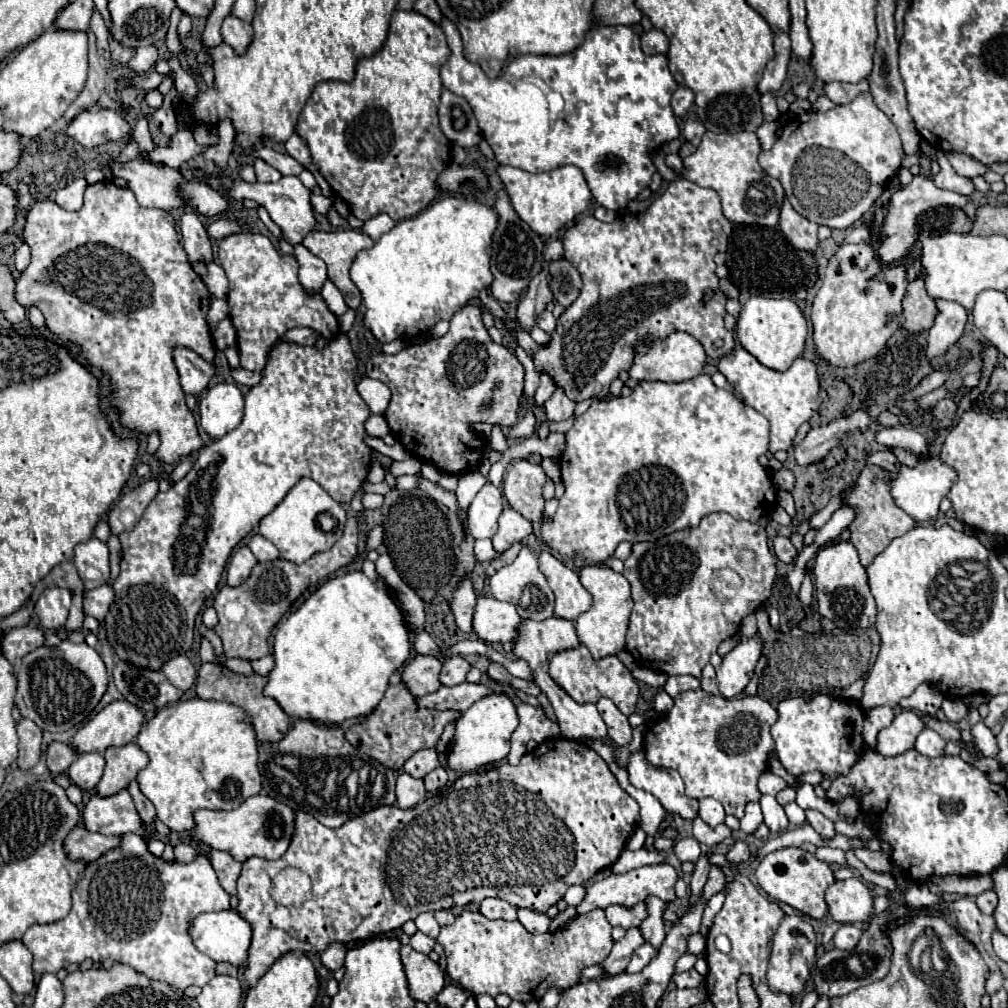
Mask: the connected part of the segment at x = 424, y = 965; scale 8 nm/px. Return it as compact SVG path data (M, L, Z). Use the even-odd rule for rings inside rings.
M409 944L401 946L401 962L409 982L409 994L413 1000L431 1002L443 988L443 970L425 954L415 952Z

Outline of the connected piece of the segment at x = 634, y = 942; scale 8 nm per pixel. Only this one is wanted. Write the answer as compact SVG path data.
M629 928L627 934L625 934L625 938L621 938L619 942L613 944L609 956L607 956L599 966L603 968L603 972L605 972L607 976L617 976L617 974L625 972L631 954L633 954L641 944L645 944L645 940L643 940L639 928Z

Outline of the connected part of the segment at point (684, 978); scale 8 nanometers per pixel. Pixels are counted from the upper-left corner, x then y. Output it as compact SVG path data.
M687 970L673 976L673 982L677 988L697 988L703 982L703 976L697 970Z

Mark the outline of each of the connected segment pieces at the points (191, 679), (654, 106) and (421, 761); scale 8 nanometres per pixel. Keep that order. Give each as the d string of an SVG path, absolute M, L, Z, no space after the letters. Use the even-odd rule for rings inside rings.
M177 656L173 660L169 660L165 666L163 666L163 674L167 676L167 680L181 688L181 690L189 690L193 684L195 684L195 678L197 678L197 670L195 666L189 662L187 656Z
M443 18L441 28L451 48L451 56L441 68L443 86L469 102L477 118L477 124L483 132L483 138L493 148L495 160L503 166L515 166L527 172L547 172L565 164L573 164L583 170L583 176L597 204L601 204L607 210L619 210L625 208L629 200L635 200L637 194L651 184L651 176L655 174L651 154L665 142L677 140L681 136L681 128L669 104L673 88L677 88L677 82L669 72L667 56L643 54L639 46L639 36L629 26L595 26L585 34L583 44L569 54L517 56L507 66L507 70L495 80L487 78L487 74L477 64L465 58L461 36L453 22ZM519 76L535 76L541 82L545 82L553 92L563 96L565 106L555 122L539 120L539 88L535 86L527 90L523 96L523 78Z
M429 748L429 750L419 750L415 752L403 766L403 770L407 774L411 774L413 778L423 778L425 774L429 774L433 768L439 766L439 760L437 760L437 750L435 748Z

